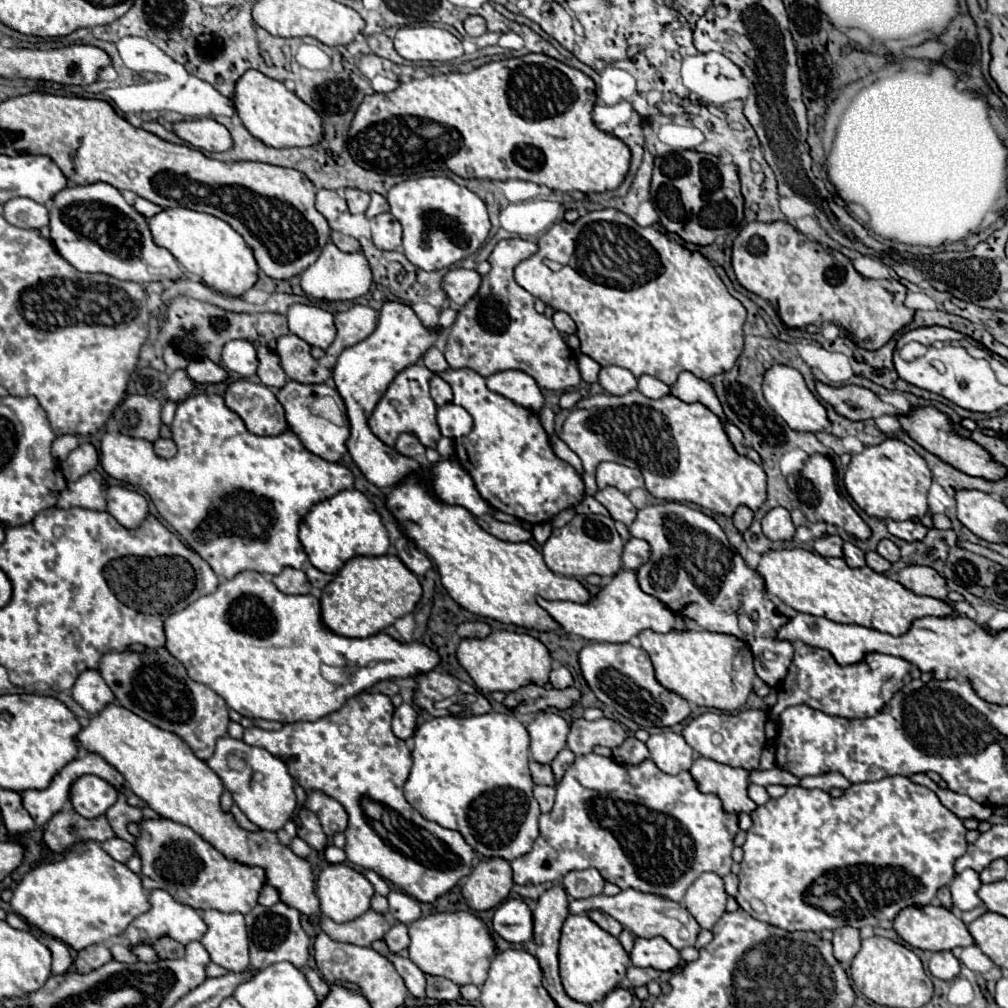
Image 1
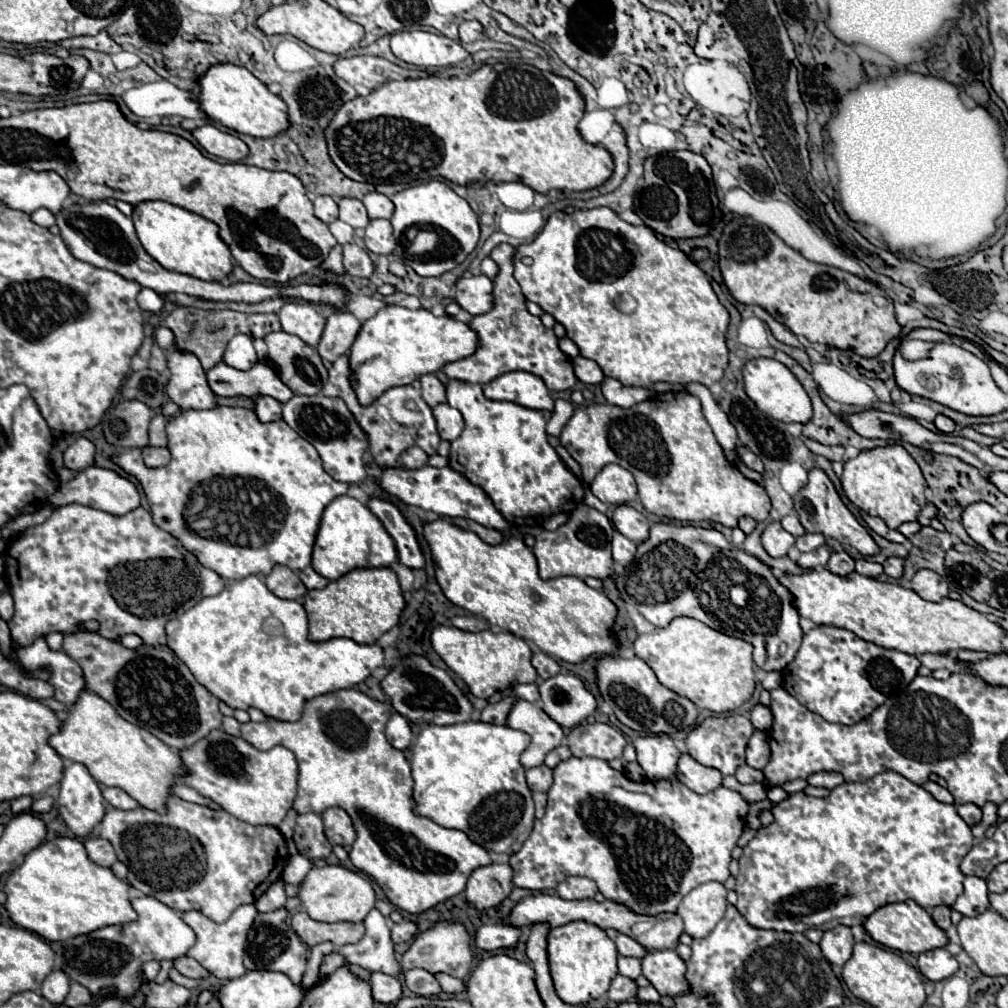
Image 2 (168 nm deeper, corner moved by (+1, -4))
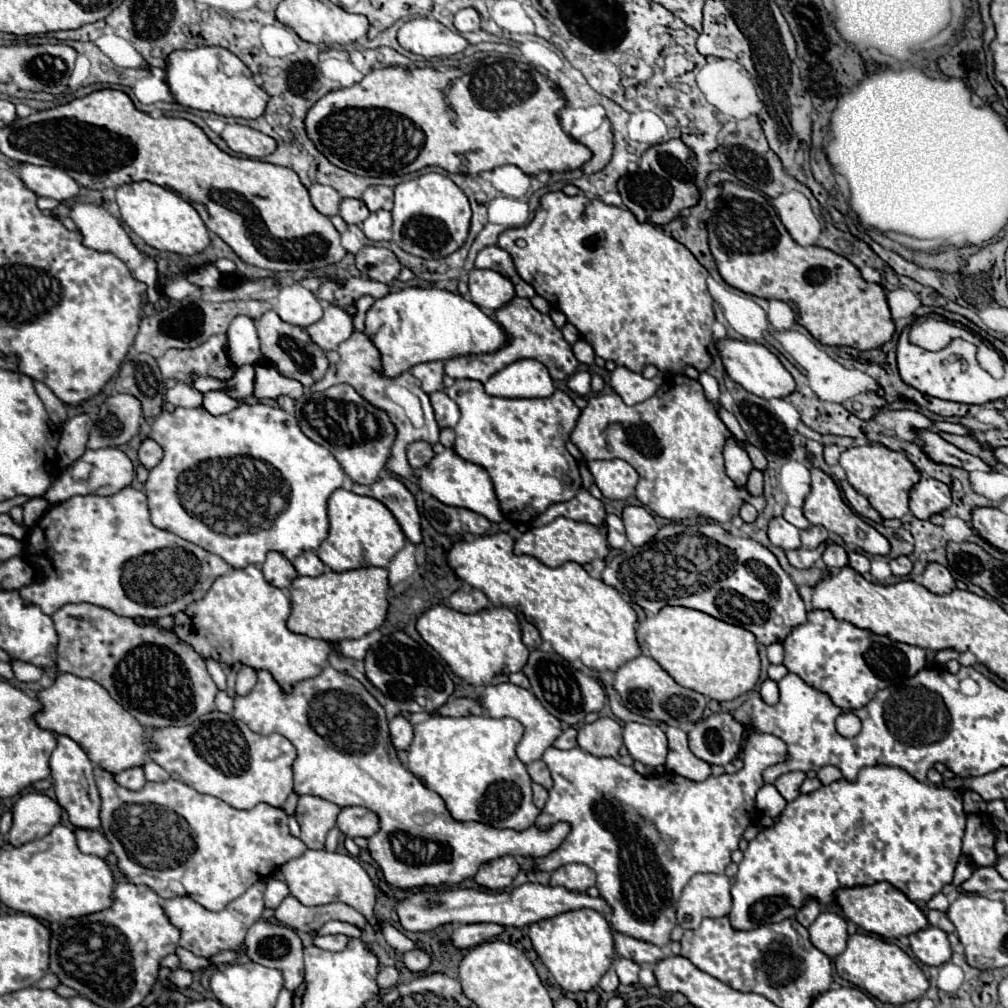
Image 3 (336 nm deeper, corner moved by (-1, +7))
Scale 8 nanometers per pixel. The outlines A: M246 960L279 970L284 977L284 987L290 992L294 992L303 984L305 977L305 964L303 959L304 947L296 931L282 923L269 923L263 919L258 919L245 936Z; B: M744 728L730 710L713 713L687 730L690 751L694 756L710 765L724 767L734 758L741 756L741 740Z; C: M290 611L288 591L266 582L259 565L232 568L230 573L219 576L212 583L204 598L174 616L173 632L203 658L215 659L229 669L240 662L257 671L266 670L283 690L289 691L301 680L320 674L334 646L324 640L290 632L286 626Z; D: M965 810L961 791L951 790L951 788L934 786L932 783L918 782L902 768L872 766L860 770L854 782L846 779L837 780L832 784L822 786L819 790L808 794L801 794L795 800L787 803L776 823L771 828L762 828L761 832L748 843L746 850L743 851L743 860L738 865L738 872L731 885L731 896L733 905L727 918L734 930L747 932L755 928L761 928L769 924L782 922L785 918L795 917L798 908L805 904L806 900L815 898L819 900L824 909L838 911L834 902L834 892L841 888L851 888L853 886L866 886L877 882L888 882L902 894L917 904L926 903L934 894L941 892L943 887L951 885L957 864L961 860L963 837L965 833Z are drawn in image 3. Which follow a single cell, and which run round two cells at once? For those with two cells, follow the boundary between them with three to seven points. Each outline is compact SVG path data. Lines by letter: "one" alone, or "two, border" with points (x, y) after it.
A: one
B: one
C: one
D: one

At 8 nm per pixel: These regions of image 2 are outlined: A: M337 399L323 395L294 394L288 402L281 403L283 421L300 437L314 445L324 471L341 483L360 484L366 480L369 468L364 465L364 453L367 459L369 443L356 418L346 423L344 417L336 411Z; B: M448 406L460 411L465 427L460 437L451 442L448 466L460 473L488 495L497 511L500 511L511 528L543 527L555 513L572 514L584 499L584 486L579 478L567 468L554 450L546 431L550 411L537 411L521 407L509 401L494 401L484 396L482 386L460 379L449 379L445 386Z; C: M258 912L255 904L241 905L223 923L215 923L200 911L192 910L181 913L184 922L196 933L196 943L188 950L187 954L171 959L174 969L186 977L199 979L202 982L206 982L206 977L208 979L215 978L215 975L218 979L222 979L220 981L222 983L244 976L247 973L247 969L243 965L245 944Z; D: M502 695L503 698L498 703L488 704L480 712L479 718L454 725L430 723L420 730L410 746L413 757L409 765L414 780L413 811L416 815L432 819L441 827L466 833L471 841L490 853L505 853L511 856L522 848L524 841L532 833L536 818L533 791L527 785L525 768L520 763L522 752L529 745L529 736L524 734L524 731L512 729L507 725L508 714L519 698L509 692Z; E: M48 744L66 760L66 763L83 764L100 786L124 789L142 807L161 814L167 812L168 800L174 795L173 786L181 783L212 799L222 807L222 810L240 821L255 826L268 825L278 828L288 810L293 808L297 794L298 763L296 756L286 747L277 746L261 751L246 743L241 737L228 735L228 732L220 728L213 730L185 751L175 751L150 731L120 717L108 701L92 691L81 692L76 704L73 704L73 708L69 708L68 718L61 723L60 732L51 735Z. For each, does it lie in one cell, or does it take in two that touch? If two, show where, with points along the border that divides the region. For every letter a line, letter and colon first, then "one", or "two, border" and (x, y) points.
A: one
B: one
C: two, border (186, 954), (199, 962), (211, 976)
D: two, border (478, 718), (496, 724), (506, 724)
E: two, border (179, 751), (179, 757), (188, 770), (188, 773), (179, 780), (180, 782)

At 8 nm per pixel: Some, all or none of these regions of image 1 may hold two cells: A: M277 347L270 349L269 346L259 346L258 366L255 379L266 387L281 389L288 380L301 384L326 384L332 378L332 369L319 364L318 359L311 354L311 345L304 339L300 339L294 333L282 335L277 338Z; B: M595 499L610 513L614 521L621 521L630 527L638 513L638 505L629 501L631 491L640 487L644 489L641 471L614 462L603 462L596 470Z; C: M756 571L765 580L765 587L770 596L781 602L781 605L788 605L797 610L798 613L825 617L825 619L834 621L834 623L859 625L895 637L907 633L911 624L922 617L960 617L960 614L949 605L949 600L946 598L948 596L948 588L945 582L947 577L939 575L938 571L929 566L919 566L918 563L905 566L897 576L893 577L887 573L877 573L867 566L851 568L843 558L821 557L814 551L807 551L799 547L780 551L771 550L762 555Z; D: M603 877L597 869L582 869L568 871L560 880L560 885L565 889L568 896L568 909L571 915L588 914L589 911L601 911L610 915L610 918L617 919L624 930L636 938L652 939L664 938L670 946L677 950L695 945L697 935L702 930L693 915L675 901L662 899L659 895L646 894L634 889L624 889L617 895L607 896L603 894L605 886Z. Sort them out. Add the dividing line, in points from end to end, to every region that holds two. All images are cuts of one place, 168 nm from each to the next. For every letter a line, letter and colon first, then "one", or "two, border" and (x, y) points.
A: two, border (274, 349), (280, 367), (288, 379)
B: two, border (597, 490), (606, 486), (612, 486), (630, 495)
C: two, border (895, 576), (905, 587), (916, 594), (945, 598)
D: two, border (602, 894), (594, 894), (585, 898), (568, 898)

